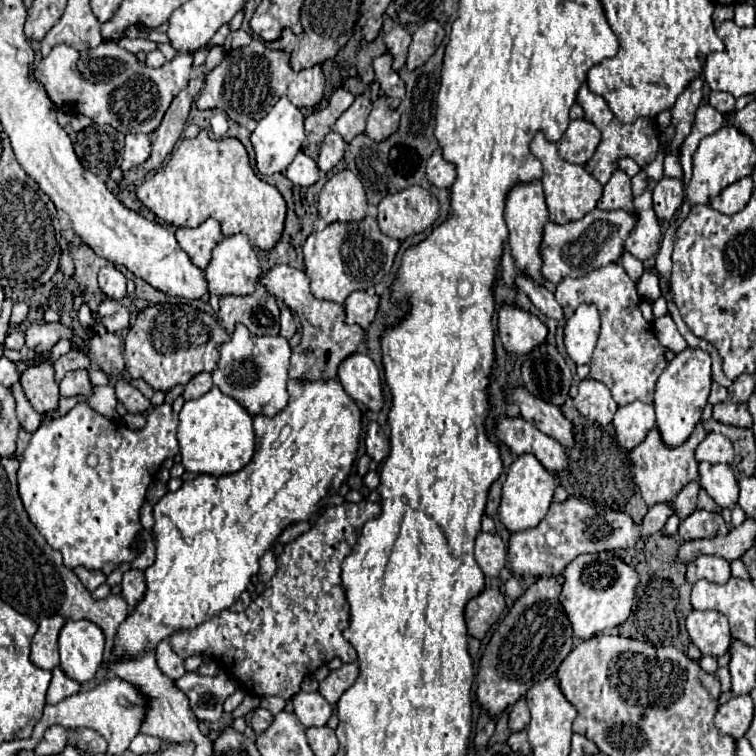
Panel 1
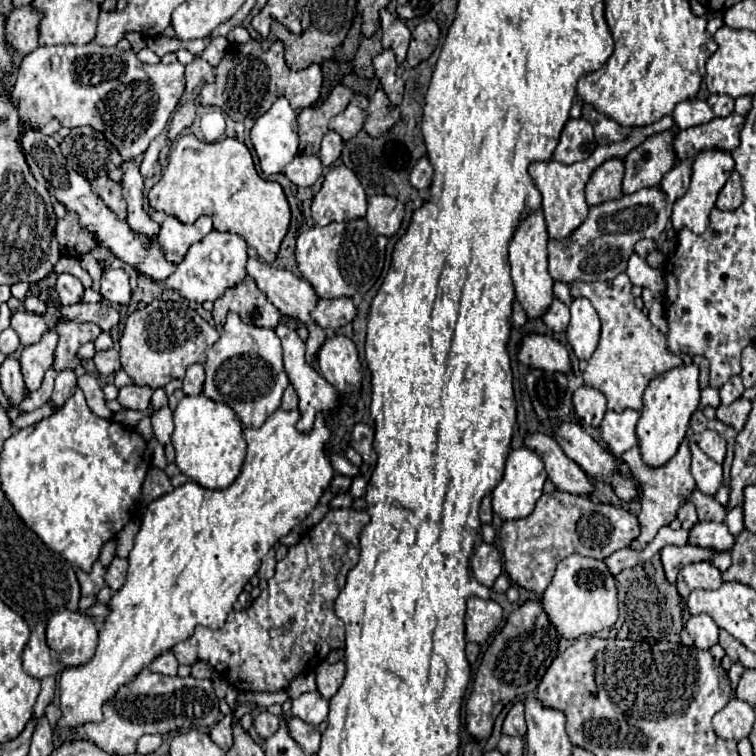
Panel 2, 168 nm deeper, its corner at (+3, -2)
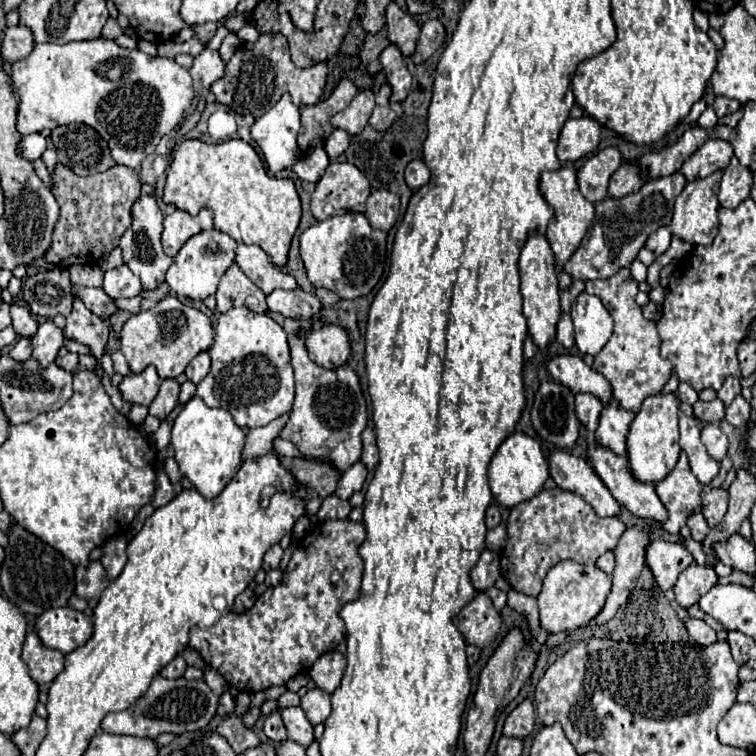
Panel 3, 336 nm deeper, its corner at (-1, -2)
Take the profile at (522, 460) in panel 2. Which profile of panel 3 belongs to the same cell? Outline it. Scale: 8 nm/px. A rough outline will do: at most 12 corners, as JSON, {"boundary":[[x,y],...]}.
{"boundary":[[513,432],[489,464],[505,508],[535,498],[549,478],[537,440]]}

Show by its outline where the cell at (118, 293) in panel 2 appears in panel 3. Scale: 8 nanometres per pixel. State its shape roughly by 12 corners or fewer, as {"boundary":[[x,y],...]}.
{"boundary":[[123,264],[105,272],[103,290],[111,298],[133,298],[139,278]]}

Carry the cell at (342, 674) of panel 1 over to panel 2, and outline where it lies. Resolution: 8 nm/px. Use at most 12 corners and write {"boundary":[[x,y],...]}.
{"boundary":[[323,662],[315,670],[317,690],[327,700],[345,678],[345,664]]}

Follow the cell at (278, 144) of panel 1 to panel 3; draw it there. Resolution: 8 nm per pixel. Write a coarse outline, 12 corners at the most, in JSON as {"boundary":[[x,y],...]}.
{"boundary":[[289,94],[251,126],[273,174],[299,160]]}

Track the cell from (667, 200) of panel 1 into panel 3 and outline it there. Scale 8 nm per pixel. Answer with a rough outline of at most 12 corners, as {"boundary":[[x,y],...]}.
{"boundary":[[707,140],[679,174],[687,182],[727,168],[733,148]]}

